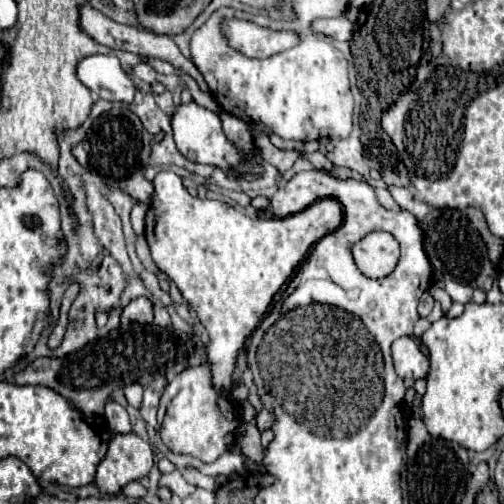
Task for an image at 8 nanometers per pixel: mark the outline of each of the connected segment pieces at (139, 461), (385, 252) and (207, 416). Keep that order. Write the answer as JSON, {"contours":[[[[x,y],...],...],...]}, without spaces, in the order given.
{"contours":[[[[135,432],[115,434],[111,438],[111,442],[109,442],[109,448],[107,448],[105,458],[99,462],[95,484],[97,484],[97,488],[103,494],[117,494],[119,488],[123,488],[125,484],[147,476],[151,468],[153,468],[153,450],[151,450],[151,446],[149,446],[147,440],[139,438]]],[[[385,232],[367,234],[351,252],[361,272],[369,278],[383,278],[391,274],[399,258],[397,240]]],[[[193,366],[183,370],[171,386],[179,386],[175,398],[167,406],[167,414],[161,424],[161,438],[171,452],[191,454],[203,462],[215,462],[235,442],[235,430],[241,416],[229,406],[223,406],[221,394],[211,386],[211,372],[207,366]]]]}

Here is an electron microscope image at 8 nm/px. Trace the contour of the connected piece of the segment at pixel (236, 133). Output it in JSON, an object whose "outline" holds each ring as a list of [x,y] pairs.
{"outline":[[[221,114],[221,122],[223,122],[223,132],[225,136],[235,144],[239,146],[243,152],[251,152],[253,150],[253,136],[247,128],[247,124],[243,120],[239,120],[237,116],[231,116],[231,114]]]}

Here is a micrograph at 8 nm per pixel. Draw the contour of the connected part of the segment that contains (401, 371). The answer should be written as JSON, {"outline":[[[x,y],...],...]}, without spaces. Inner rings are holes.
{"outline":[[[399,338],[391,346],[393,366],[401,378],[425,378],[429,372],[429,358],[419,350],[413,338]]]}

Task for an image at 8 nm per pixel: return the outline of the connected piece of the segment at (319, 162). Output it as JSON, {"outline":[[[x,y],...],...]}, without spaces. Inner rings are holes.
{"outline":[[[313,152],[313,154],[311,154],[311,162],[313,162],[313,166],[315,166],[317,170],[325,170],[325,172],[331,172],[331,170],[333,170],[331,160],[329,160],[325,154],[321,154],[321,152]]]}

